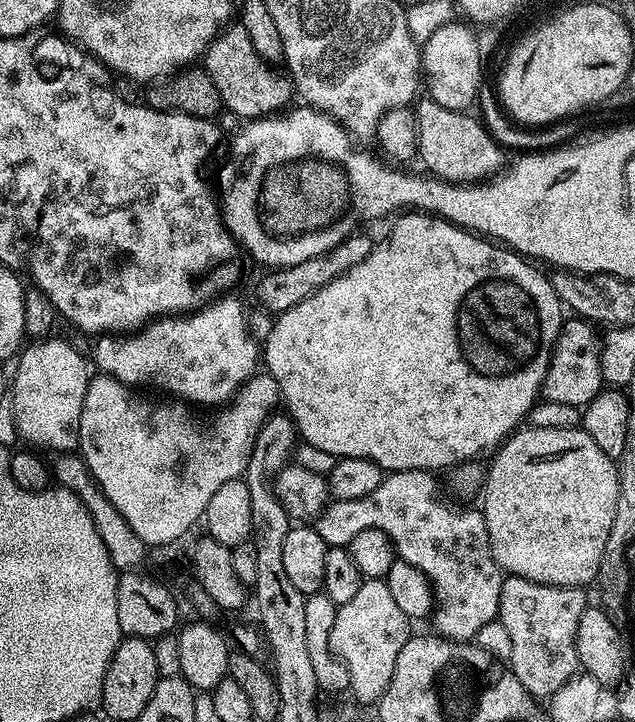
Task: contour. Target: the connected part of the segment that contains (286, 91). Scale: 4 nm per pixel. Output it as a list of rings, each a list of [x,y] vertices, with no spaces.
[[[239,22],[229,23],[227,27],[216,33],[202,57],[202,67],[210,74],[210,82],[218,86],[221,105],[225,109],[229,108],[234,115],[241,116],[241,121],[247,122],[271,116],[287,109],[293,103],[291,100],[294,100],[294,85],[291,76],[287,71],[280,69],[279,72],[275,63],[264,58],[258,50],[254,50],[254,42],[250,40],[250,34],[246,34],[246,30]]]

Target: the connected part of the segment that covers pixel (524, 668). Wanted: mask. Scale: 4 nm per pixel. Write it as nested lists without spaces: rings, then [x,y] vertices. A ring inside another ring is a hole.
[[[508,576],[502,586],[498,624],[508,635],[508,660],[512,672],[522,682],[529,697],[550,698],[578,671],[576,630],[578,618],[589,607],[584,588],[559,588]]]

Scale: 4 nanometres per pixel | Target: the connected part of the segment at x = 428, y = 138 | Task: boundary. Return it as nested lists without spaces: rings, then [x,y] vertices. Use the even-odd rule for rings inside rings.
[[[431,98],[415,101],[414,111],[418,124],[419,163],[424,163],[431,175],[450,180],[454,184],[479,182],[501,171],[505,163],[502,148],[488,129],[467,111],[455,112],[438,106]],[[504,160],[504,161],[503,161]],[[501,163],[501,164],[500,164]]]

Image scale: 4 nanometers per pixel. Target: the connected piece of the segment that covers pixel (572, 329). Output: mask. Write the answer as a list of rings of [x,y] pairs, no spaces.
[[[565,319],[560,336],[556,340],[556,347],[552,351],[552,365],[549,366],[544,379],[543,399],[550,402],[566,402],[566,406],[580,408],[587,406],[605,387],[600,361],[602,336],[596,332],[599,332],[597,325],[590,320]]]

